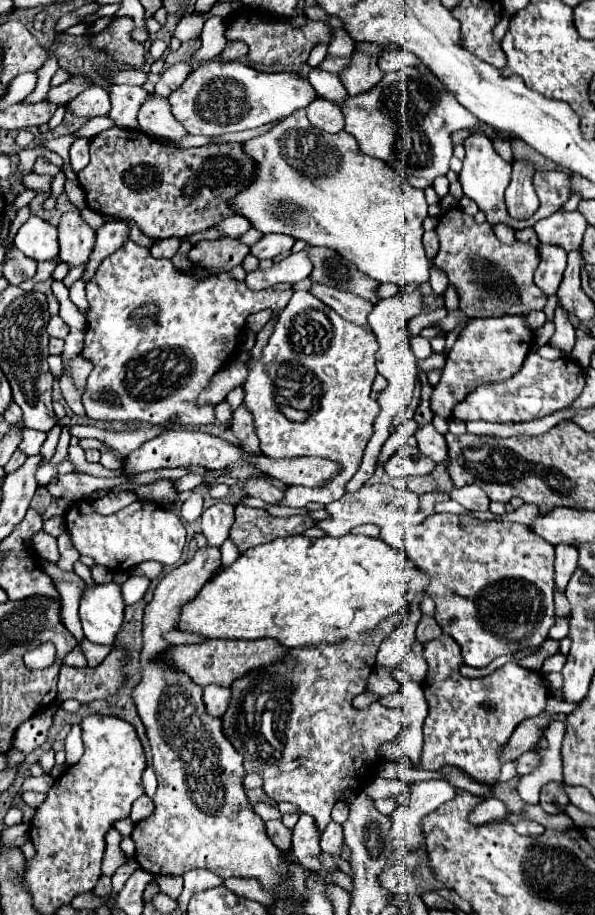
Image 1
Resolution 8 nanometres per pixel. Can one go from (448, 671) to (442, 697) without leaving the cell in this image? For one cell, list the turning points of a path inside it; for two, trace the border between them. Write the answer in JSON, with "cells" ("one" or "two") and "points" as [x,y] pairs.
{"cells":"one","points":[[434,687]]}

